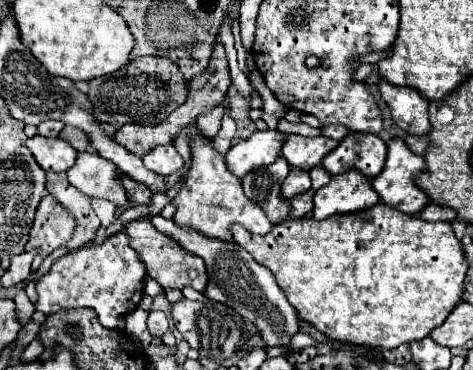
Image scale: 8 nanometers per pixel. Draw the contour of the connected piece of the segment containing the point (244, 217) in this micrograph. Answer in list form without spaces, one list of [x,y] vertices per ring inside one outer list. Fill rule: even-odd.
[[[199,131],[189,135],[191,143],[191,165],[187,169],[187,175],[173,199],[177,211],[173,215],[173,221],[183,227],[183,225],[191,225],[193,229],[197,229],[199,233],[203,233],[205,237],[217,237],[223,241],[231,241],[231,233],[229,233],[229,225],[239,223],[245,229],[253,231],[253,233],[267,233],[271,231],[273,223],[267,219],[265,211],[261,207],[257,207],[253,201],[249,201],[243,193],[241,187],[241,179],[237,179],[227,163],[225,163],[225,155],[217,153],[211,145],[209,139],[205,139]]]

